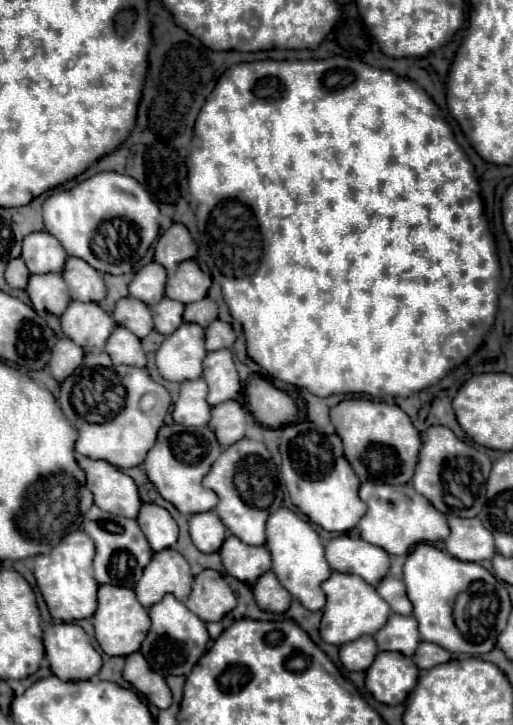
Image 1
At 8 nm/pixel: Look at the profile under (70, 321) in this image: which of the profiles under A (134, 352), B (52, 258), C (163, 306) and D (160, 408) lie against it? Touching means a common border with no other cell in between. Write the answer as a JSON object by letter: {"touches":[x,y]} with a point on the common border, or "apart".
{"A":{"touches":[108,337]},"B":"apart","C":"apart","D":{"touches":[94,350]}}

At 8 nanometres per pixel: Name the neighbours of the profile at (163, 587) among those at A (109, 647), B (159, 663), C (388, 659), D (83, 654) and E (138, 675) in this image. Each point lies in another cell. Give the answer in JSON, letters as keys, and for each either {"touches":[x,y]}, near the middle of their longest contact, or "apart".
{"A":{"touches":[138,601]},"B":{"touches":[164,595]},"C":"apart","D":"apart","E":"apart"}

